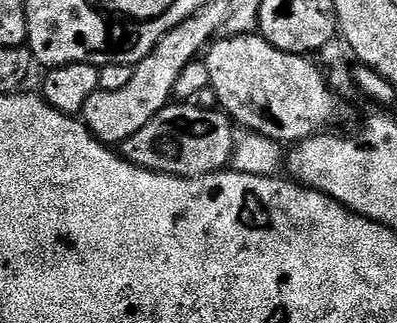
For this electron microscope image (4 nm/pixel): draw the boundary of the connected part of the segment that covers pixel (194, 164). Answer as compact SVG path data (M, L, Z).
M190 101L171 102L163 111L156 113L140 133L124 144L125 158L158 175L175 175L191 179L223 170L234 152L236 127L229 115L221 110L209 111L194 106Z

